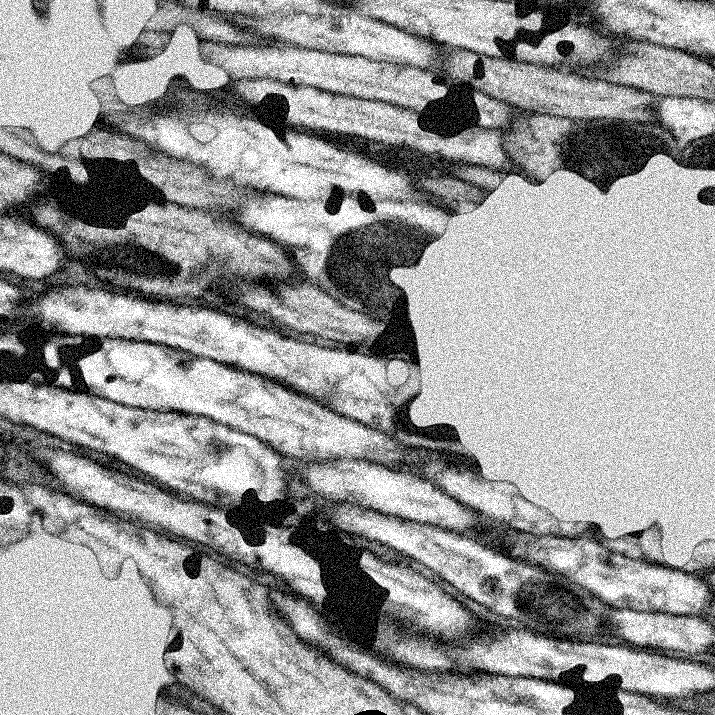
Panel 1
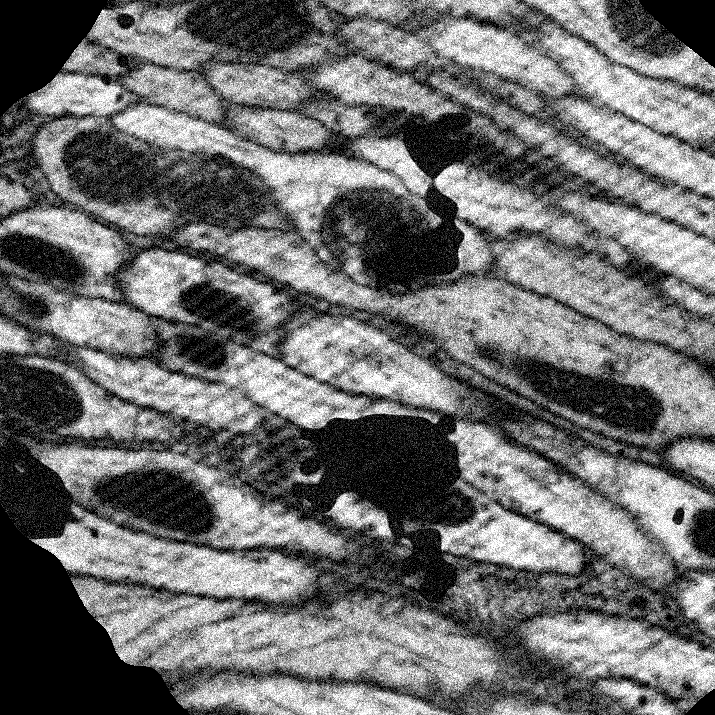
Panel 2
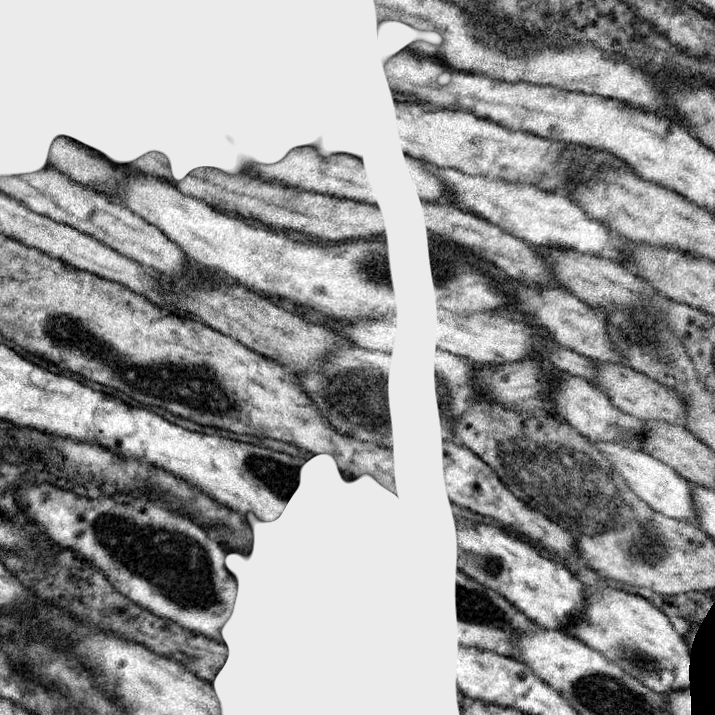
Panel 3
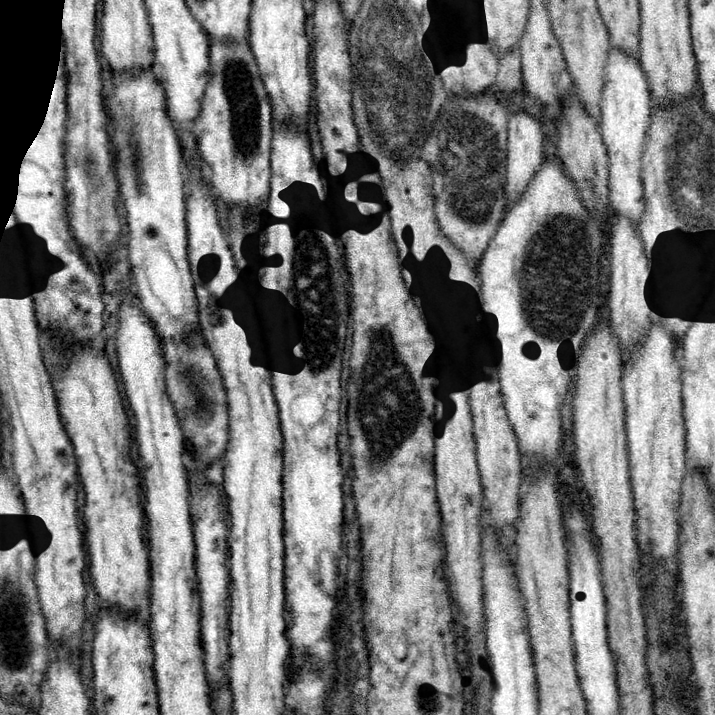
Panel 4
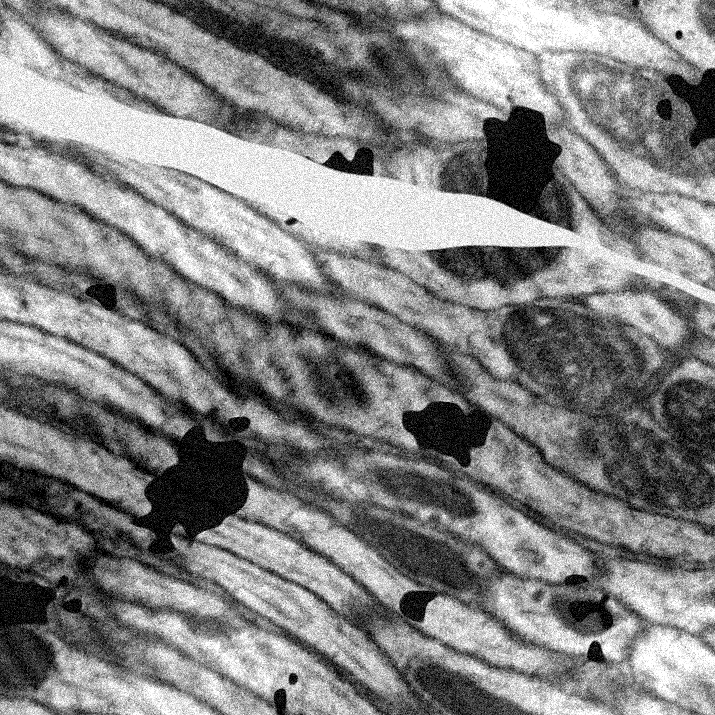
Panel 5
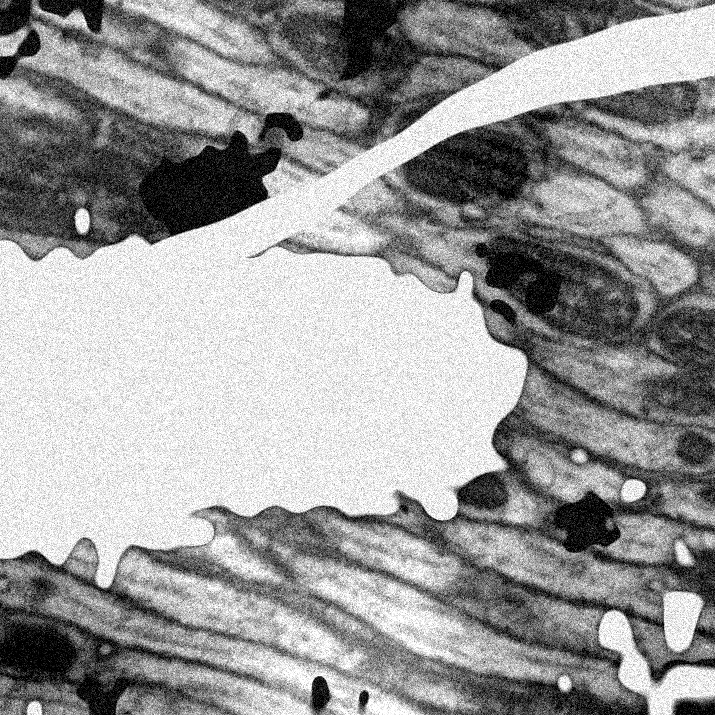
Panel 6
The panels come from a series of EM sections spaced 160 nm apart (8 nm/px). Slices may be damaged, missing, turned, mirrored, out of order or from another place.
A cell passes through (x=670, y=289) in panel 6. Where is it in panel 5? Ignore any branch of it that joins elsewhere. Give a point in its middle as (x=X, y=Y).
(x=638, y=308)

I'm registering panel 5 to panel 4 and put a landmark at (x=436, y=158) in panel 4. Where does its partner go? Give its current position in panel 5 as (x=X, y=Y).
(x=563, y=386)

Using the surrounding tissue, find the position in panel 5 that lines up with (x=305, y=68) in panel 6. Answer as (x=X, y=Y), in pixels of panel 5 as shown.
(x=375, y=97)

